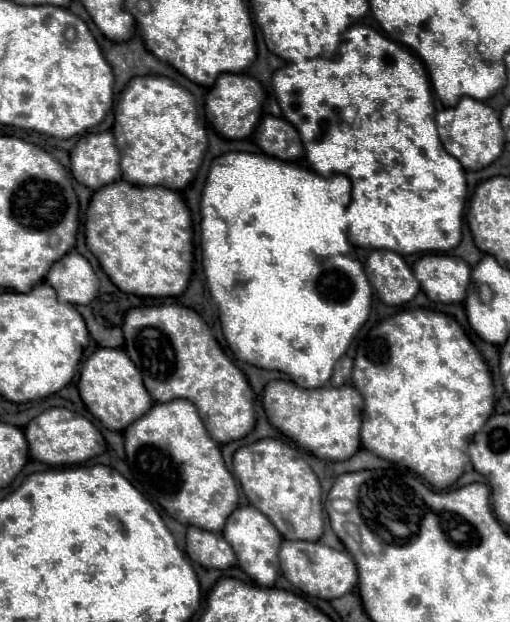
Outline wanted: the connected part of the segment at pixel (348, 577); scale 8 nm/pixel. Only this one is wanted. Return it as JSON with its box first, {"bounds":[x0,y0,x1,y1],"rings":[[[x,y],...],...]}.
{"bounds":[279,540,357,600],"rings":[[[283,540],[279,550],[281,572],[285,578],[303,594],[333,600],[347,592],[351,592],[357,584],[357,566],[347,550],[333,550],[319,542],[299,542],[299,540]]]}

